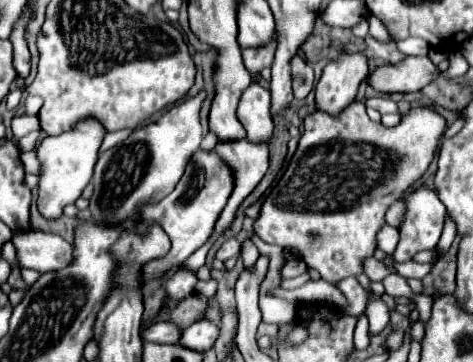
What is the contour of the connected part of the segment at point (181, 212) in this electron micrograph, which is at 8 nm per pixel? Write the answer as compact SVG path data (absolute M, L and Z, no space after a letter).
M199 148L193 154L193 158L189 160L185 174L177 182L175 190L169 196L165 196L161 202L143 206L143 210L141 210L143 222L141 224L135 224L135 220L129 220L125 224L127 228L141 232L145 228L145 224L157 222L171 238L171 252L165 258L147 264L147 268L143 272L143 282L147 282L149 278L163 278L171 266L179 266L181 262L185 262L197 248L201 248L209 240L209 236L213 234L215 222L231 196L233 186L235 186L235 176L233 176L231 168L223 162L223 158L215 150L201 150Z

